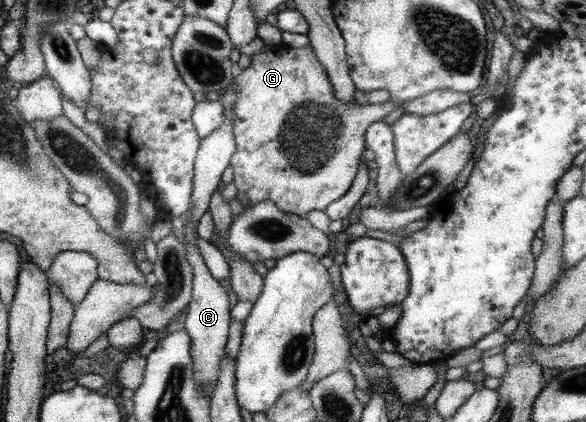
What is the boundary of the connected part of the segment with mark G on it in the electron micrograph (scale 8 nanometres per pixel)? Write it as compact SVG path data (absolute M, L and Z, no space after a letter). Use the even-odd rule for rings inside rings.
M286 44L266 45L258 54L252 54L250 60L252 62L248 68L236 70L232 81L238 94L234 100L232 118L232 132L237 148L231 158L231 166L234 168L233 183L238 191L249 196L250 203L272 201L281 211L301 217L306 217L312 210L324 211L333 200L342 198L350 190L362 165L360 156L366 150L367 125L382 121L384 116L398 109L407 114L426 117L471 101L469 93L435 90L404 104L390 101L369 106L360 106L356 102L342 103L334 97L334 87L310 44L305 48L289 48Z

